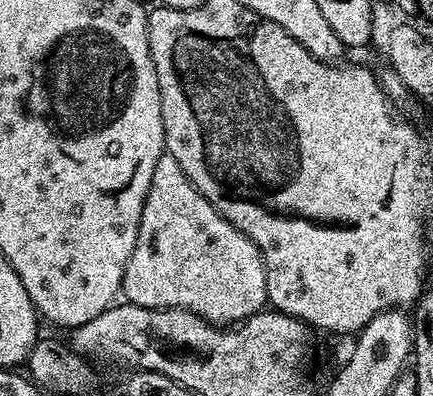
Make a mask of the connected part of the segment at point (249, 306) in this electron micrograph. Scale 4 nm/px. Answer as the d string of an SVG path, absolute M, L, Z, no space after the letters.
M163 154L160 162L156 162L156 170L152 170L152 186L148 186L148 194L144 198L144 210L140 214L140 230L136 234L136 246L132 250L132 258L128 258L128 266L124 270L121 295L129 303L145 308L183 308L204 318L209 324L219 326L241 324L243 320L255 316L257 312L261 312L267 307L266 267L262 261L260 250L243 232L236 230L236 226L232 226L225 220L212 206L212 202L208 202L208 198L204 198L204 194L200 194L200 190L196 190L196 186L192 186L188 174L184 174L184 170L180 170L180 162L176 162L176 158L172 158L168 154Z

